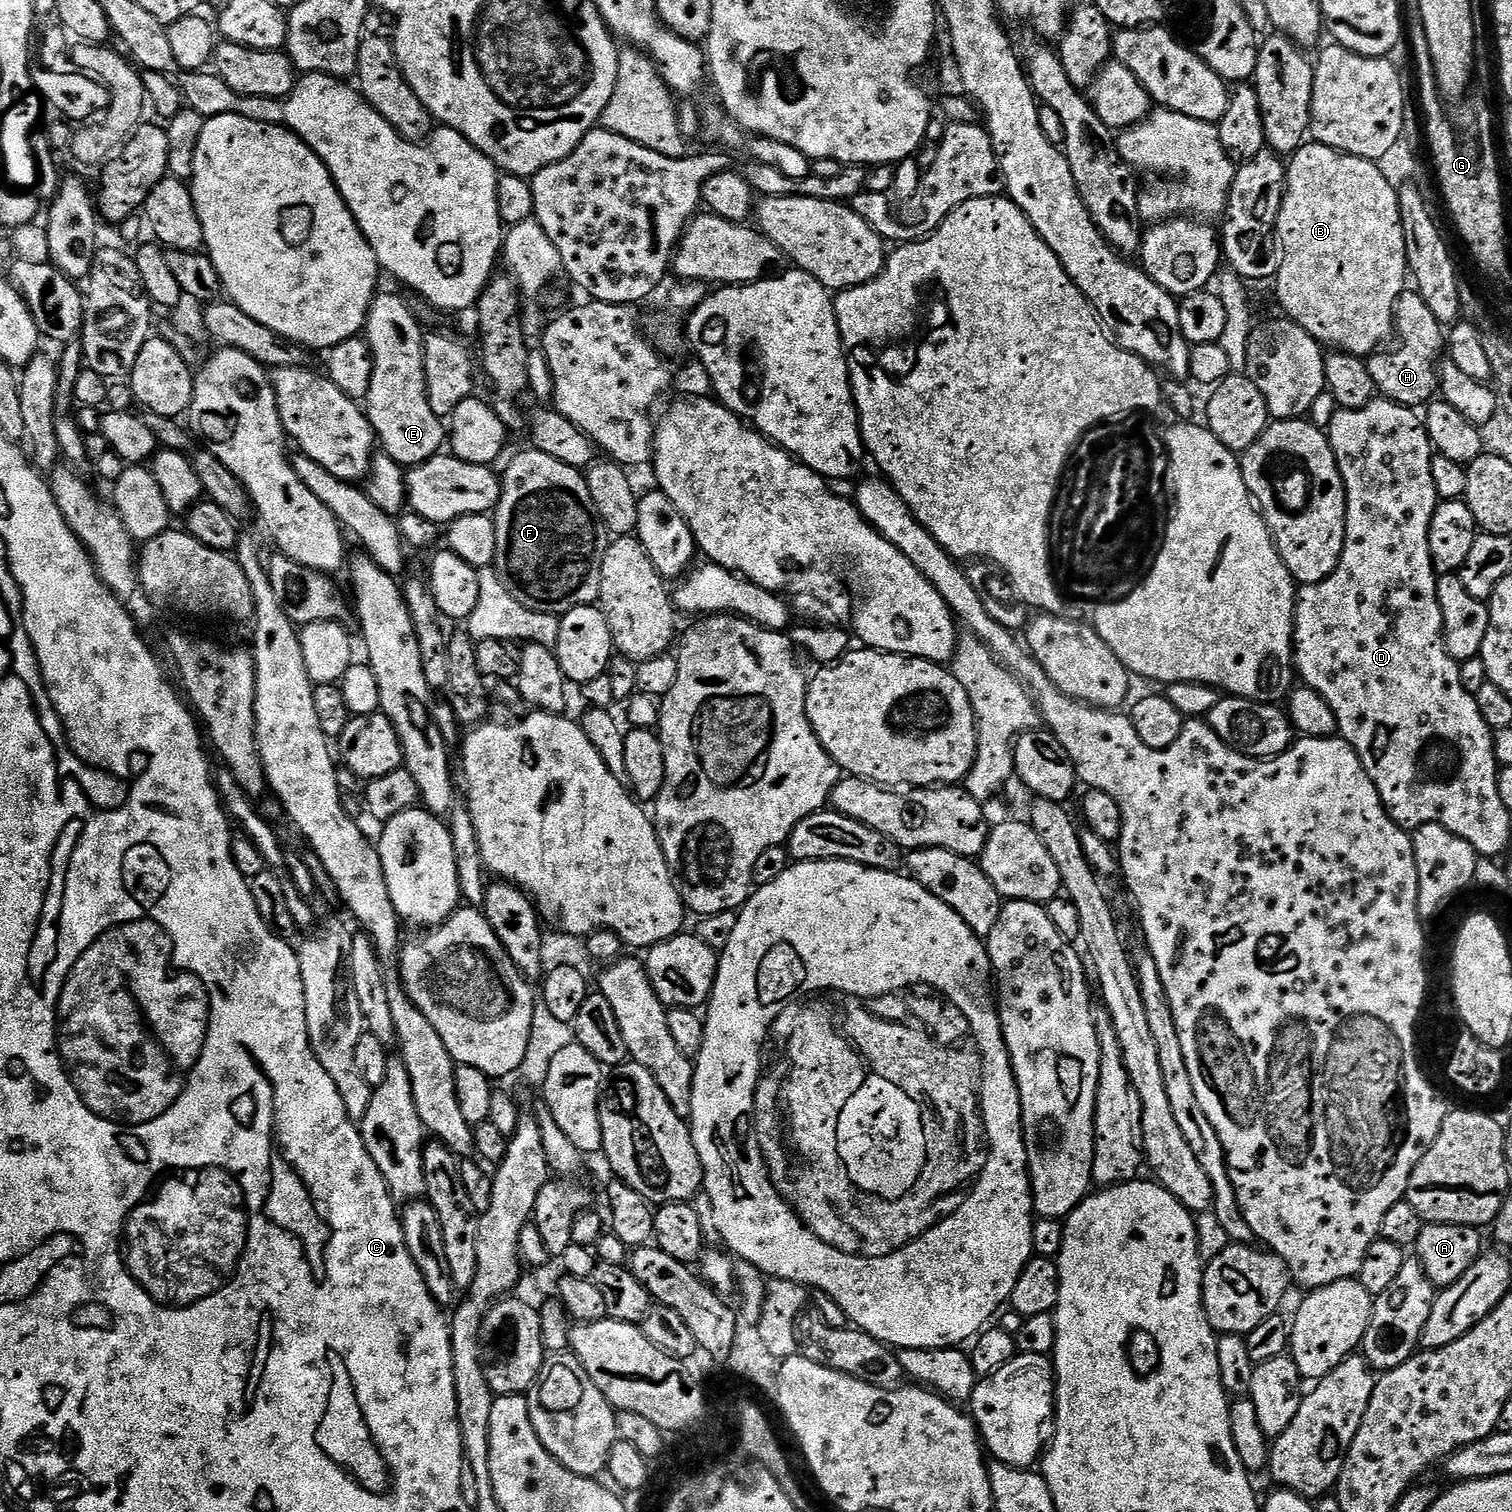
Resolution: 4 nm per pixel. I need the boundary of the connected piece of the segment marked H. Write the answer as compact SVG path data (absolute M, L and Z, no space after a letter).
M1406 290L1397 298L1392 318L1394 336L1400 339L1400 345L1393 352L1381 351L1367 357L1370 378L1374 378L1376 391L1383 399L1405 406L1427 405L1438 392L1438 365L1446 348L1445 333L1415 290Z

